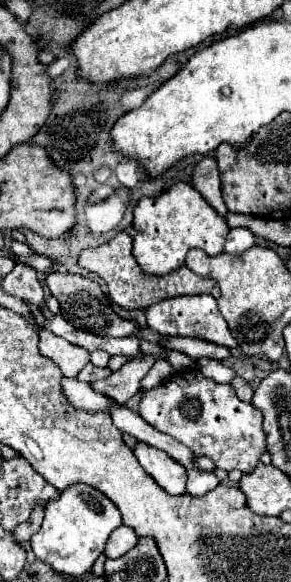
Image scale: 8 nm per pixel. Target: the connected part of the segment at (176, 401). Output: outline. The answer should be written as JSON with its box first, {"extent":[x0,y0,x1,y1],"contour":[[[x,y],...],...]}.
{"extent":[139,369,267,473],"contour":[[[189,369],[185,373],[177,373],[169,379],[165,379],[159,387],[145,391],[143,399],[139,403],[139,415],[149,425],[153,425],[157,431],[167,433],[175,441],[181,441],[195,455],[211,457],[215,461],[215,465],[219,469],[225,469],[225,471],[239,469],[243,473],[249,473],[257,467],[261,455],[267,451],[267,435],[263,431],[263,425],[261,425],[263,423],[261,411],[255,409],[251,403],[241,401],[231,385],[219,385],[219,383],[203,377],[199,369]]]}

